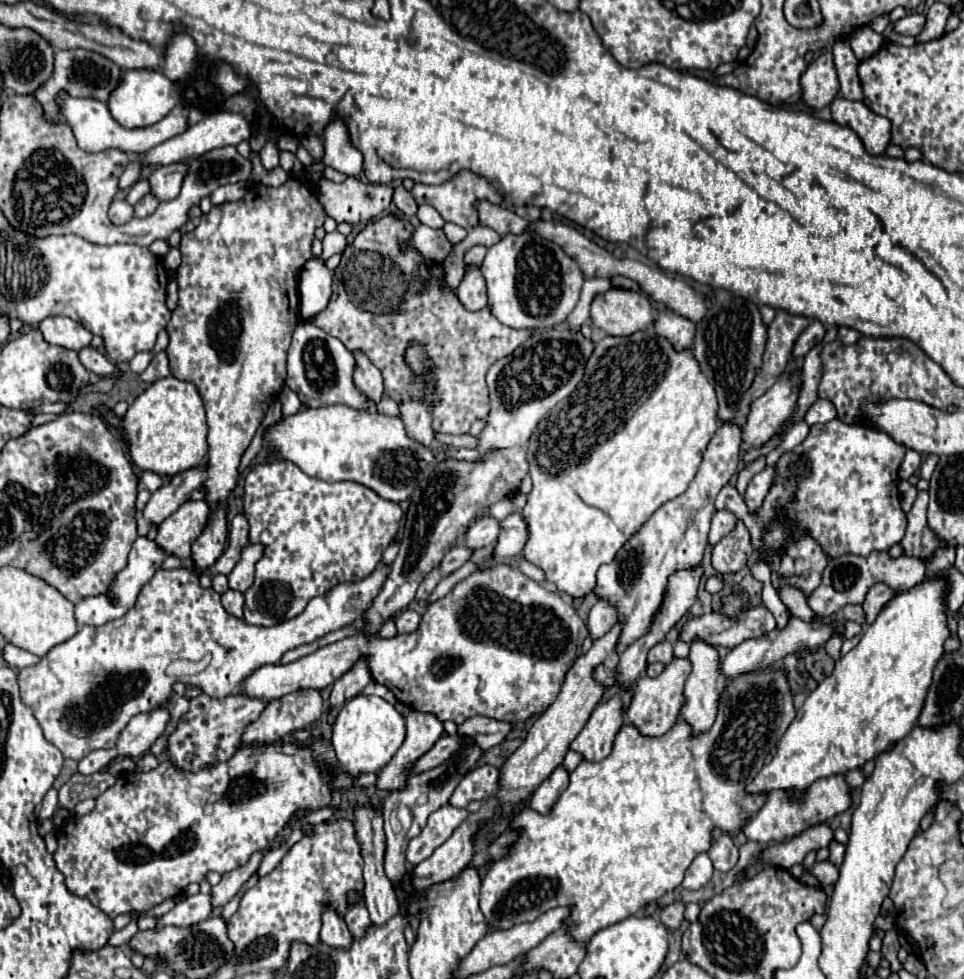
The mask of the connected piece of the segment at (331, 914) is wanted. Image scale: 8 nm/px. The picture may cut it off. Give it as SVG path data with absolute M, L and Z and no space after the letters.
M326 907L322 913L322 931L320 941L332 947L350 947L352 933L346 927L346 921L336 913L334 907Z

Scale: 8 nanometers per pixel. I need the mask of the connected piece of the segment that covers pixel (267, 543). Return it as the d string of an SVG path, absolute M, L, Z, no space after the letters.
M276 459L254 465L246 475L244 517L250 523L250 543L264 547L262 557L256 561L256 581L244 593L244 621L250 625L278 625L300 615L310 599L328 593L338 583L358 583L372 575L382 559L382 551L396 539L404 511L400 505L376 497L364 485L350 481L328 483L306 475L292 461Z

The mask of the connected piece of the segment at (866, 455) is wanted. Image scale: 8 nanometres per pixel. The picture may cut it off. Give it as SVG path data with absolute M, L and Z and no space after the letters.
M836 419L824 427L812 427L796 453L808 457L810 475L798 479L796 499L784 515L808 529L824 553L830 557L844 553L866 557L870 551L886 551L902 541L906 513L900 507L898 467L906 453L904 445L870 425L850 425Z

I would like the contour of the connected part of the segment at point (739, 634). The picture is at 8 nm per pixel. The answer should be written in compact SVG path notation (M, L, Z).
M752 607L740 615L738 621L728 621L726 617L720 617L720 613L700 615L686 621L680 629L678 639L684 643L704 641L712 647L736 647L746 639L760 637L768 631L776 629L776 619L766 607Z

